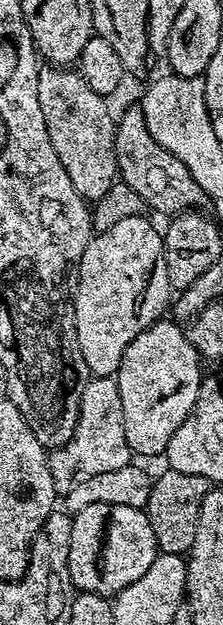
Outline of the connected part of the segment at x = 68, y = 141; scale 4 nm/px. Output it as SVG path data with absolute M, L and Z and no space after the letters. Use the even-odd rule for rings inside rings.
M44 68L41 69L38 80L38 104L42 104L42 117L46 120L46 132L50 132L50 144L54 144L54 152L58 152L58 160L62 160L62 168L66 168L66 176L70 176L70 184L74 186L74 192L78 192L89 203L96 203L99 198L106 196L106 192L118 178L116 173L116 128L114 119L107 114L105 99L98 92L94 92L94 88L90 88L90 84L86 84L86 80L82 80L82 76L75 69Z

